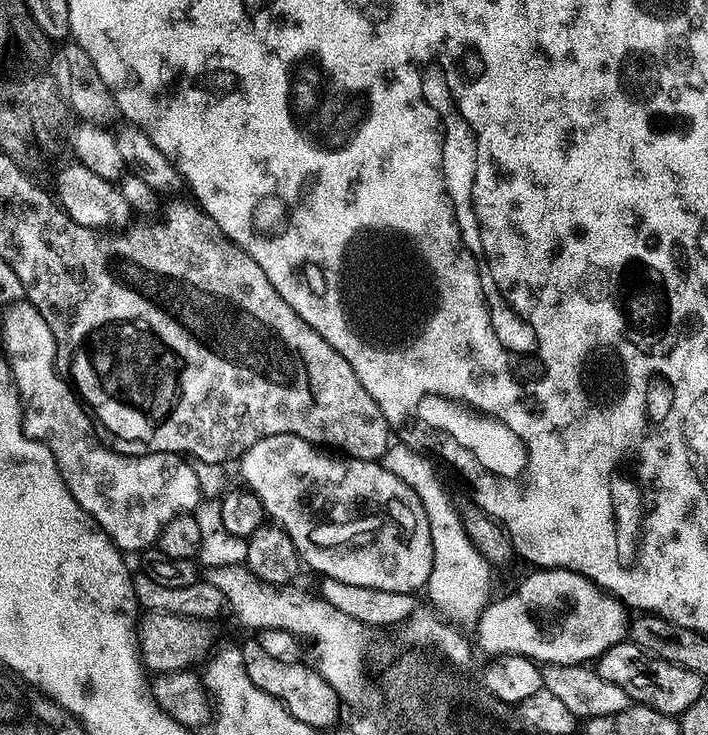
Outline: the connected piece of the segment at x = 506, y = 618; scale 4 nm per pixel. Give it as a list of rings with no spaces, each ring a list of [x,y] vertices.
[[[565,568],[532,570],[532,573],[516,588],[513,596],[505,600],[493,599],[480,616],[480,648],[489,657],[518,654],[546,664],[578,664],[595,661],[615,644],[625,643],[630,632],[630,612],[610,592],[598,587],[593,580]]]

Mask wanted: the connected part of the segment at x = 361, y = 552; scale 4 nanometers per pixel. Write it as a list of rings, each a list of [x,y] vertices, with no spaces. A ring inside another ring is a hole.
[[[274,434],[254,442],[254,446],[239,457],[239,464],[240,476],[245,480],[241,481],[260,499],[265,513],[286,530],[294,542],[297,557],[320,572],[321,577],[329,576],[354,586],[413,594],[427,585],[432,569],[432,543],[426,510],[422,510],[418,494],[414,494],[406,482],[394,478],[379,462],[329,454],[294,434]]]

